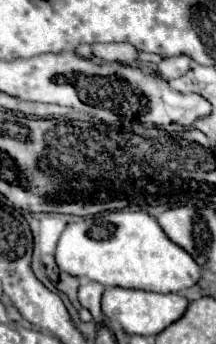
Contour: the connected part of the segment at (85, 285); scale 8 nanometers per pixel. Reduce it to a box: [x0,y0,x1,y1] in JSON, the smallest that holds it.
[78,279,104,323]

